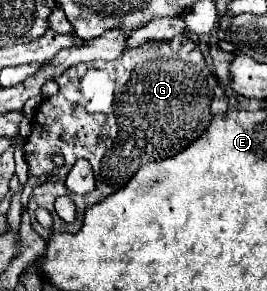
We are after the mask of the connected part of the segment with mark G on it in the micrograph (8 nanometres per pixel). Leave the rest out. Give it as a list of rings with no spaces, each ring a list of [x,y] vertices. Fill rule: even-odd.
[[[181,34],[175,36],[173,40],[167,40],[167,42],[151,42],[151,44],[145,44],[141,48],[127,48],[117,60],[111,60],[111,62],[83,62],[83,64],[71,66],[65,74],[61,74],[57,78],[57,84],[59,84],[59,92],[55,96],[51,96],[51,98],[45,98],[39,104],[37,114],[33,118],[33,132],[25,142],[25,158],[27,158],[31,174],[35,178],[39,178],[45,172],[53,172],[55,174],[55,182],[39,182],[33,188],[33,194],[31,194],[29,206],[27,206],[33,230],[39,236],[43,236],[45,240],[49,238],[51,232],[57,232],[57,230],[59,232],[77,232],[81,228],[81,224],[83,224],[83,212],[85,212],[87,206],[93,206],[93,204],[101,202],[103,198],[107,198],[109,194],[113,194],[119,188],[123,188],[143,164],[175,156],[175,152],[173,152],[173,136],[163,134],[163,130],[167,130],[171,126],[173,128],[187,126],[187,136],[197,138],[209,128],[211,120],[217,114],[227,112],[227,94],[219,86],[215,74],[209,70],[199,44],[193,42],[191,38],[181,36]],[[53,154],[61,154],[65,164],[57,166],[51,160]],[[79,158],[89,160],[91,166],[93,166],[95,182],[97,182],[93,194],[79,196],[79,194],[73,194],[65,186],[65,178],[67,178],[69,170],[73,168],[73,164]],[[57,196],[73,198],[73,202],[77,206],[77,218],[71,224],[63,222],[57,216],[57,212],[53,208],[53,202],[55,202]],[[39,206],[43,206],[43,208],[47,208],[51,212],[51,216],[53,216],[53,226],[51,228],[43,228],[37,222],[35,210]]]

